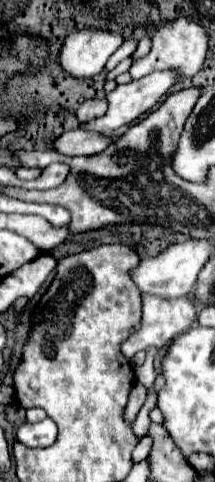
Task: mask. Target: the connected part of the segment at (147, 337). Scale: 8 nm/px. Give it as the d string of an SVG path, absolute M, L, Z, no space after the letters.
M142 294L142 328L140 332L134 332L124 344L122 344L122 354L130 360L136 352L154 346L154 348L162 348L168 346L178 334L186 332L196 320L196 306L192 302L192 298L184 296L178 300L164 300L158 296L146 296Z

